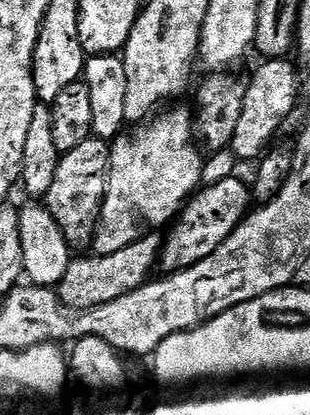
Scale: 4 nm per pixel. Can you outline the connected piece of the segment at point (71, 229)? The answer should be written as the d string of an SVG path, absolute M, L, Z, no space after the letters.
M88 136L59 159L52 187L45 195L45 204L57 220L61 232L72 247L94 243L95 230L99 227L99 213L107 191L107 167L111 165L108 143L96 136Z

